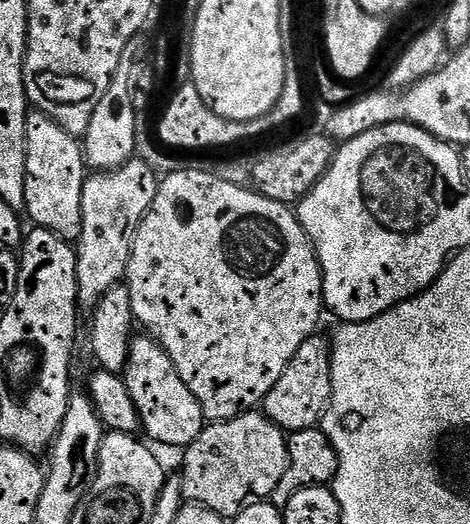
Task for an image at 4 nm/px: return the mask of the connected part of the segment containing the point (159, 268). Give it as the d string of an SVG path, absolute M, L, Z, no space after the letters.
M203 168L180 169L157 184L154 203L142 219L136 238L132 241L126 284L130 291L133 318L139 324L141 321L148 328L145 330L155 337L158 344L170 355L178 375L182 375L182 383L190 387L209 422L228 421L239 413L255 410L263 402L270 387L278 383L282 371L286 371L286 363L294 359L298 347L302 347L302 343L306 343L306 339L310 339L317 332L316 324L320 321L320 313L325 312L322 271L318 263L316 244L308 238L308 232L302 227L295 212L274 199L266 199L252 187L244 188L214 179L214 176Z

